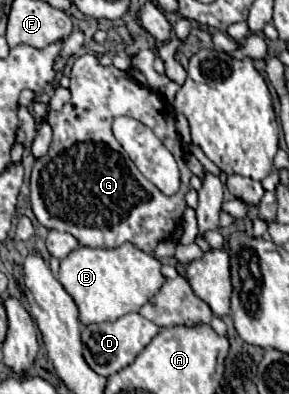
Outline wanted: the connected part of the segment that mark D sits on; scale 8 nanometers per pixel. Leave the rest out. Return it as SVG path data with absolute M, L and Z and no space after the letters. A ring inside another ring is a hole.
M128 313L120 319L116 319L114 323L96 323L96 325L86 325L84 331L82 331L82 341L86 345L86 359L88 359L88 365L104 375L104 377L110 377L114 375L116 371L124 369L126 365L130 365L136 355L152 341L152 337L156 337L158 333L158 327L144 319L140 313Z

